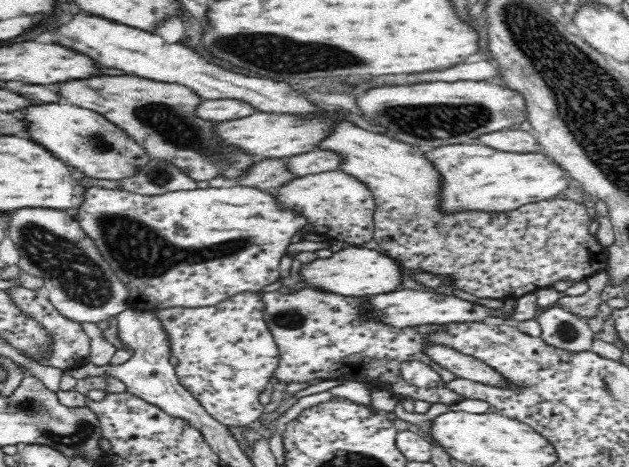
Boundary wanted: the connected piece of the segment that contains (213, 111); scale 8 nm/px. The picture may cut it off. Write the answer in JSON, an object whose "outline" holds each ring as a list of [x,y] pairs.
{"outline":[[[233,99],[204,100],[195,108],[197,117],[215,122],[245,118],[253,113],[255,113],[255,109],[251,105]]]}

